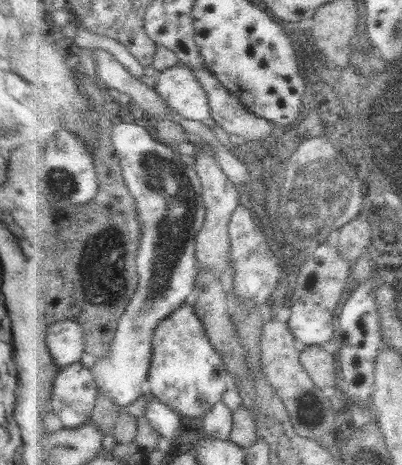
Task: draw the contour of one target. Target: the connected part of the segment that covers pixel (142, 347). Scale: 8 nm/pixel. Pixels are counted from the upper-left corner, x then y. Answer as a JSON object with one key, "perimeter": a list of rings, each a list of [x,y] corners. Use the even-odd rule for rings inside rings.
{"perimeter":[[[128,116],[116,120],[112,144],[120,154],[127,184],[138,202],[144,237],[138,256],[138,292],[119,321],[110,353],[97,360],[93,371],[101,393],[109,393],[115,402],[128,408],[149,389],[157,329],[190,300],[198,284],[202,269],[198,259],[198,236],[206,224],[208,208],[202,178],[196,167],[189,166],[181,158],[181,148],[159,141],[145,124]]]}

